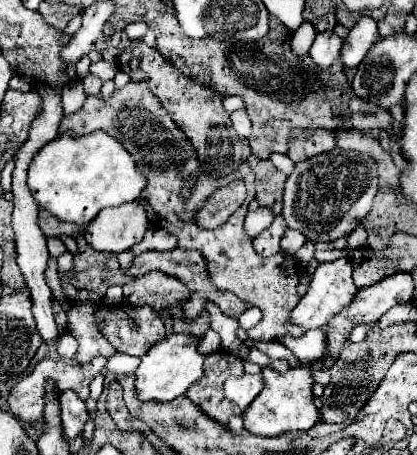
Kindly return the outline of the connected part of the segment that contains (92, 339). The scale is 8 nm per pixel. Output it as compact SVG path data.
M93 302L75 304L67 312L67 326L79 342L75 360L77 362L91 362L99 354L101 356L115 354L115 348L101 336L101 332L97 332L97 324L93 324L93 316L89 316L81 308L93 308Z

